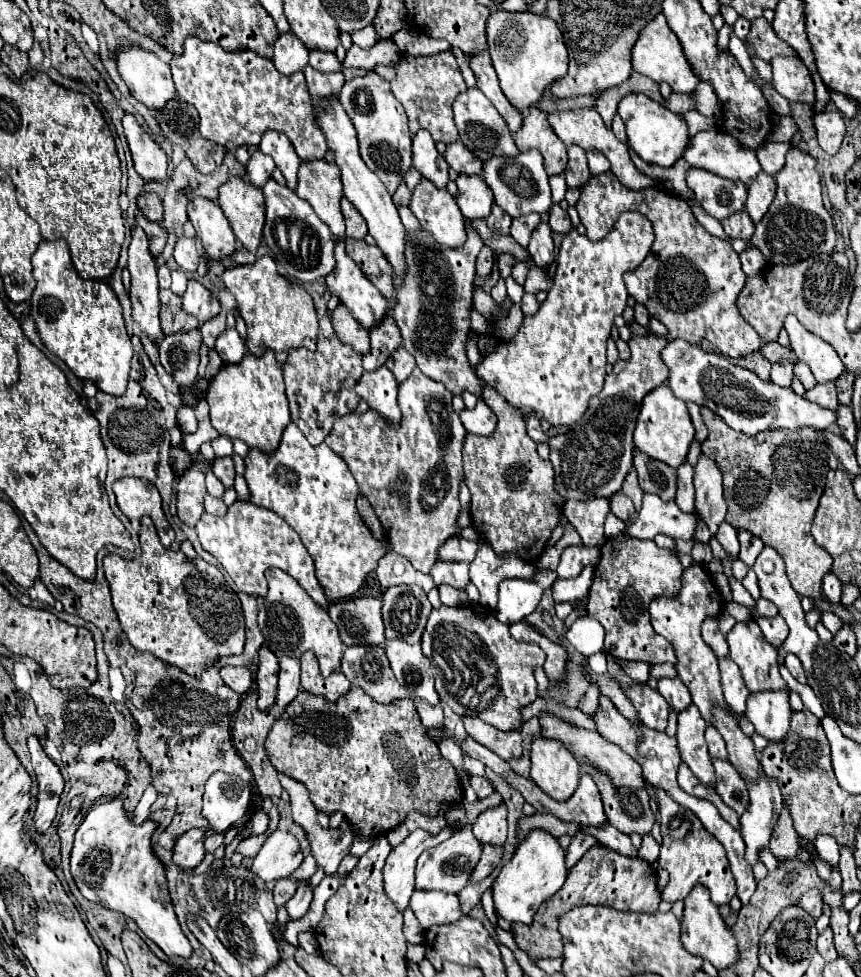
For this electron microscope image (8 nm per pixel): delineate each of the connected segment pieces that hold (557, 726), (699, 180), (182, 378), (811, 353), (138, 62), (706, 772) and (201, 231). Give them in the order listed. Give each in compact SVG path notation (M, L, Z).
M542 714L540 724L542 724L542 736L560 740L576 758L586 758L596 768L602 768L602 772L606 772L612 778L614 786L626 786L626 784L630 788L644 788L646 786L640 764L634 758L630 758L622 748L618 748L616 744L602 738L598 732L590 732L590 730L584 730L584 728L578 728L578 726L570 726L568 722L564 722L562 718L558 718L554 714Z
M690 168L686 172L686 184L692 190L696 202L718 220L744 210L748 186L742 182L726 180L704 168Z
M200 330L178 332L160 342L160 364L182 386L192 386L198 380L200 342Z
M788 316L784 328L790 336L790 346L794 354L800 362L810 366L818 382L834 382L844 372L844 364L834 352L834 348L826 344L822 338L808 332L796 316Z
M130 46L118 52L116 64L130 94L146 108L162 112L170 100L178 98L170 66L160 62L156 54Z
M690 704L678 714L678 750L682 762L690 766L694 776L706 786L716 790L716 772L712 766L712 756L704 740L706 720L698 712L696 704Z
M196 196L190 204L188 204L188 218L194 224L198 238L202 240L202 246L206 250L206 254L212 260L220 260L226 258L234 252L234 244L236 238L232 234L232 228L222 212L222 208L202 196Z

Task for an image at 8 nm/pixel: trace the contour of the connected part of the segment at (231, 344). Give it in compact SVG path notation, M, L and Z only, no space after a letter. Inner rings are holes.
M226 328L218 338L216 338L216 352L224 362L238 362L244 356L244 340L234 328Z

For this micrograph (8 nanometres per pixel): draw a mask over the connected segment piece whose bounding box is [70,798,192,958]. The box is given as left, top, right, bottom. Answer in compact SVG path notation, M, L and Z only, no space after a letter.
M120 798L96 806L76 830L70 872L86 900L96 904L100 902L104 908L132 918L166 956L190 958L192 946L176 920L164 876L164 864L152 850L150 838L156 828L158 824L152 820L134 824L124 812Z

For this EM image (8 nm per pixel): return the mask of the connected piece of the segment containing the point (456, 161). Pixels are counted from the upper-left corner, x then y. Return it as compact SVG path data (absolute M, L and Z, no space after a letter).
M460 140L448 144L444 158L458 174L480 174L482 170L482 160L478 160L478 156L474 156Z

